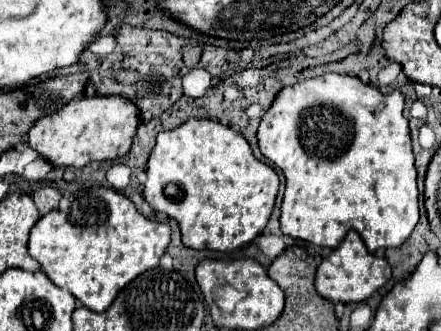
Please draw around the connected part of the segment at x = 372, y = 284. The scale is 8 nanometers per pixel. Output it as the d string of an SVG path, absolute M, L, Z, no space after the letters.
M348 231L344 241L326 257L318 271L316 271L316 291L330 301L342 301L342 303L360 303L366 301L376 289L380 289L388 279L392 271L386 259L376 257L368 253L362 237L356 231Z

